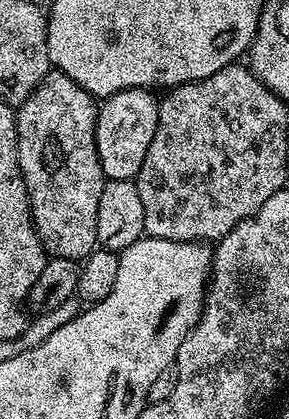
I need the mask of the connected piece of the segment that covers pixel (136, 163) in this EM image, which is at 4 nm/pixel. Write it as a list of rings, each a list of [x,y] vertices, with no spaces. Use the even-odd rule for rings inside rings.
[[[130,88],[115,92],[99,104],[99,117],[95,127],[97,154],[101,158],[101,170],[107,180],[134,180],[145,162],[149,142],[157,134],[159,100],[154,91],[146,88]]]

